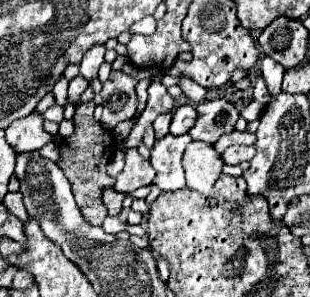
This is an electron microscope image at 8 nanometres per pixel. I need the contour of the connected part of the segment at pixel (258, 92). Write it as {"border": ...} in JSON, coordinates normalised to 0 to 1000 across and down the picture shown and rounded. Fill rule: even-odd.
{"border":[[[835,259],[829,273],[823,273],[823,286],[816,286],[816,333],[829,340],[829,347],[842,347],[842,354],[861,354],[868,347],[868,306],[861,306],[861,293],[855,293],[855,273],[848,273],[848,259]]]}

